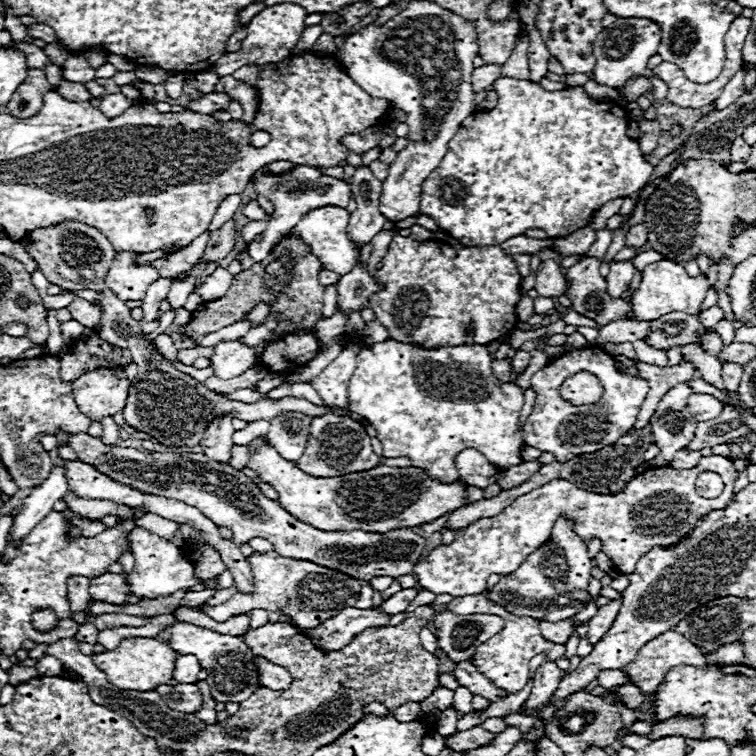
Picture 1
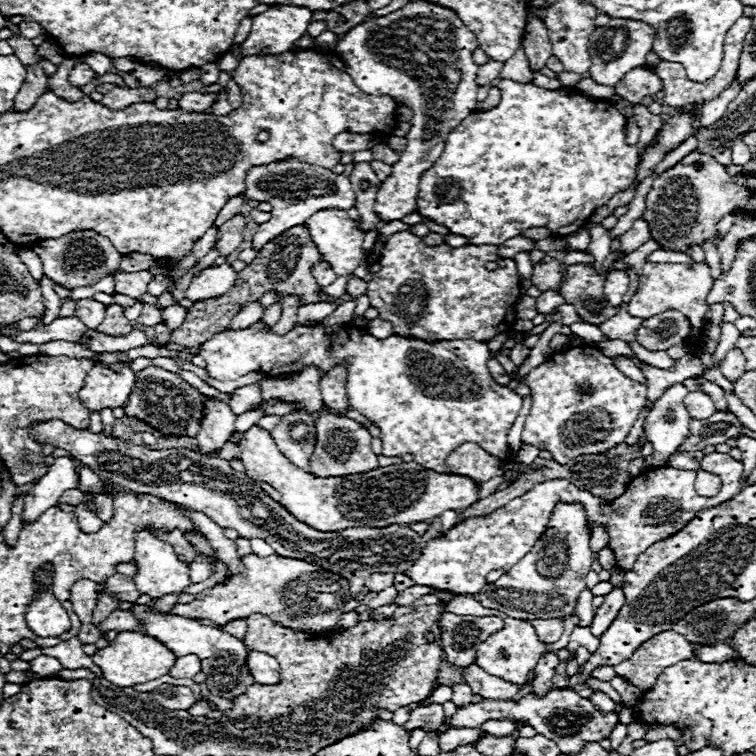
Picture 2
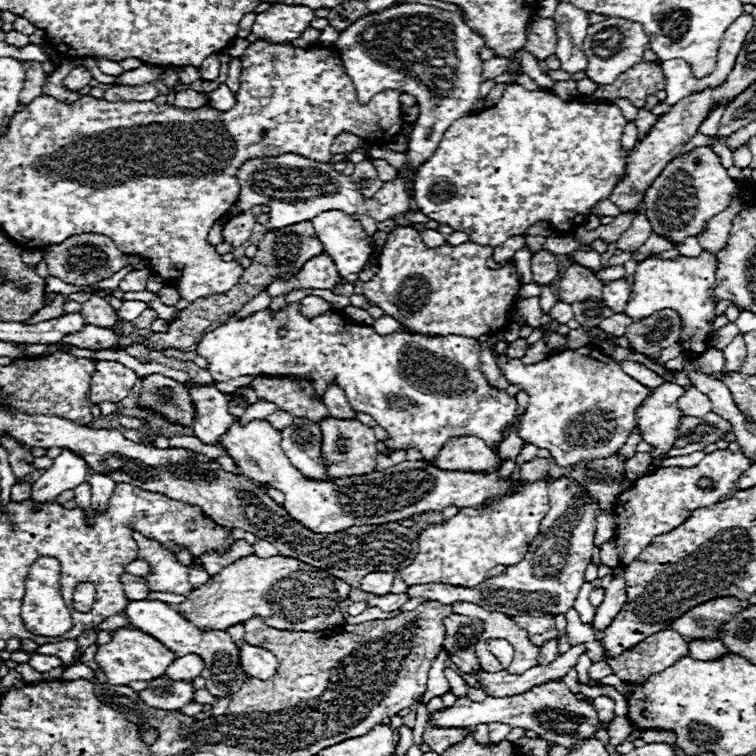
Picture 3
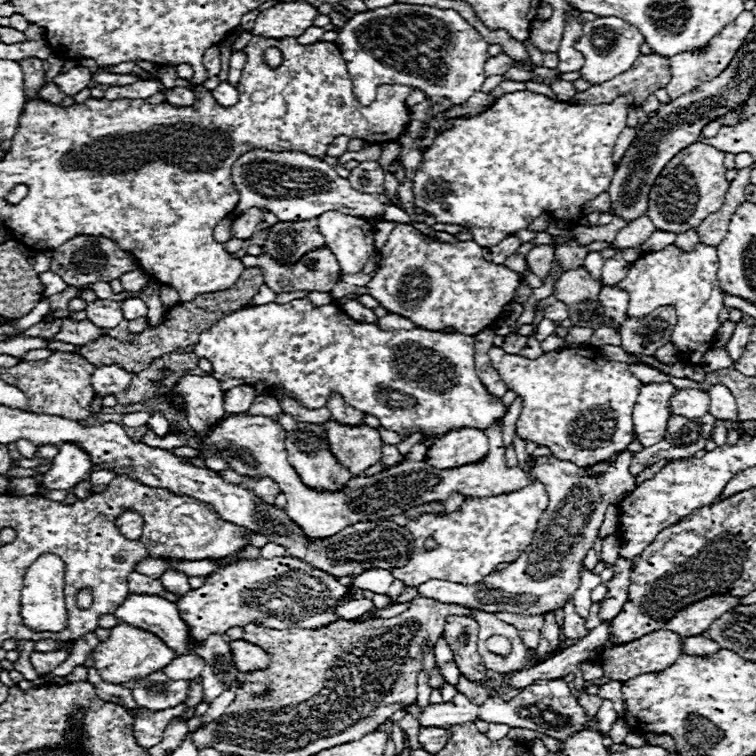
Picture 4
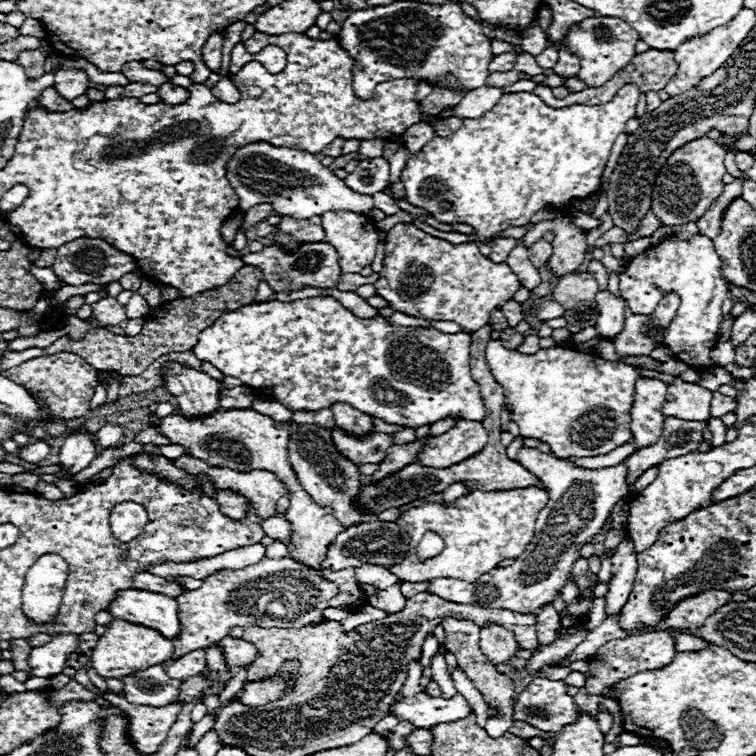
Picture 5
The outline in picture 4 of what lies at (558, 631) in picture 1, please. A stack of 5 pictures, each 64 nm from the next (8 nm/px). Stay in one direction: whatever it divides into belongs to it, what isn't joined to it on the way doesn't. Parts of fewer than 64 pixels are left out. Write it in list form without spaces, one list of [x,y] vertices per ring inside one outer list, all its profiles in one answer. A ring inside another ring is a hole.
[[[494,612],[496,618],[508,622],[510,626],[516,626],[520,630],[520,638],[524,646],[536,648],[540,642],[540,628],[544,624],[542,616],[522,616],[522,614],[510,614],[510,612]]]

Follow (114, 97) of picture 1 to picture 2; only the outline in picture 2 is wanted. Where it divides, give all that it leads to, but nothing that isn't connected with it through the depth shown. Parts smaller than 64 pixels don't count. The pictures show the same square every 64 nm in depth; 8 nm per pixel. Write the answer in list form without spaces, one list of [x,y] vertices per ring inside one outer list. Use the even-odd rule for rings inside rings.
[[[116,86],[104,94],[102,104],[108,108],[114,108],[114,110],[120,110],[120,108],[126,108],[136,102],[154,102],[154,100],[156,100],[156,92],[152,88],[128,88],[128,86],[120,88],[120,86]]]

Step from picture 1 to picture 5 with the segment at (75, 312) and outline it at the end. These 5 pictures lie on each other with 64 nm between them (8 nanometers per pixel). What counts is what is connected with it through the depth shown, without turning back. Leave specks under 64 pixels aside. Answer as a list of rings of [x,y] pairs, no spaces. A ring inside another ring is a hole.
[[[106,296],[100,302],[92,304],[92,316],[98,320],[100,326],[112,326],[126,320],[126,308],[116,298]]]

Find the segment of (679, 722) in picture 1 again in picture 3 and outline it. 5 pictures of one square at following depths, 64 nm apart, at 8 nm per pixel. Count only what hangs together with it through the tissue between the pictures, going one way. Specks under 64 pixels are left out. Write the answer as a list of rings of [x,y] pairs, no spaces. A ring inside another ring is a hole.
[[[644,730],[642,740],[648,742],[648,744],[652,744],[652,742],[668,742],[670,746],[674,746],[676,744],[676,734],[666,732],[666,730]]]

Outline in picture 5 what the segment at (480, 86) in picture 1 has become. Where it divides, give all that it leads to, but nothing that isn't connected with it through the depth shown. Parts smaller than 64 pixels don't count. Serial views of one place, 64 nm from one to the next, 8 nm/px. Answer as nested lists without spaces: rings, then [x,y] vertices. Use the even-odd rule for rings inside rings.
[[[506,52],[506,54],[498,54],[494,56],[494,60],[490,62],[488,70],[490,72],[508,72],[512,70],[516,64],[516,54],[514,52]]]

